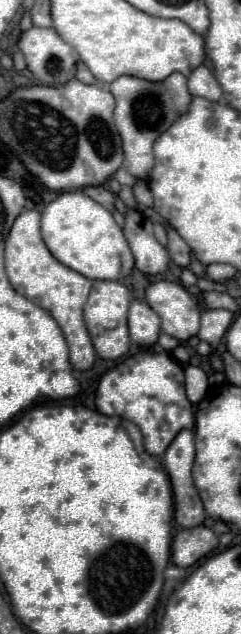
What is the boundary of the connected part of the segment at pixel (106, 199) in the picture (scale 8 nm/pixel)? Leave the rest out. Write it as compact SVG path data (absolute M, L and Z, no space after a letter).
M89 186L83 190L85 194L89 194L95 202L99 202L101 206L105 206L107 210L115 210L115 194L103 186Z

